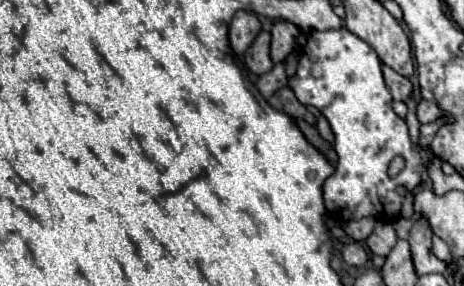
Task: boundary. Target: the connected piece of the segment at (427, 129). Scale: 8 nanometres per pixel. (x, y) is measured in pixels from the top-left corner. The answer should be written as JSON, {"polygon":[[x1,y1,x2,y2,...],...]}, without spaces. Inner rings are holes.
{"polygon":[[439,118,439,120,436,120,433,123,421,126,421,138,419,138,419,144,421,144,421,146,429,146,429,144,431,144,431,140,435,138,435,132,437,132,437,130,439,130,446,121,447,118]]}

